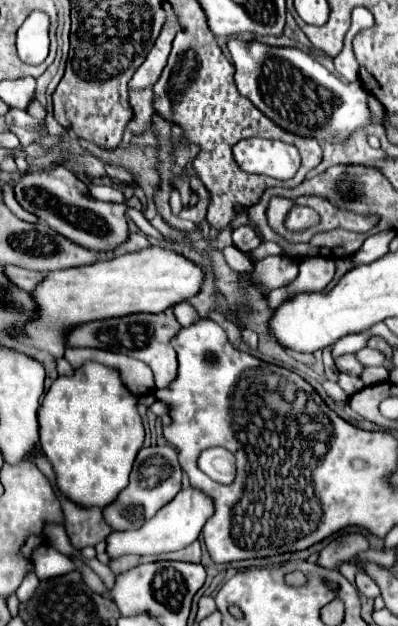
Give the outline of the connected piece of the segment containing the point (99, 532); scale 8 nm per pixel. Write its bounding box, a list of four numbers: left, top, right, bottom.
[54,487,112,549]

